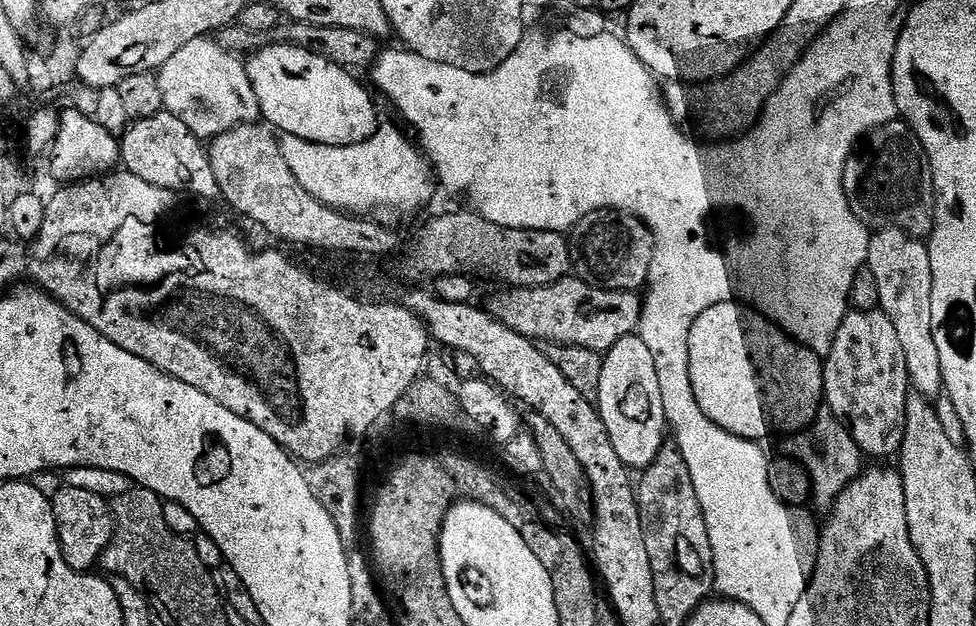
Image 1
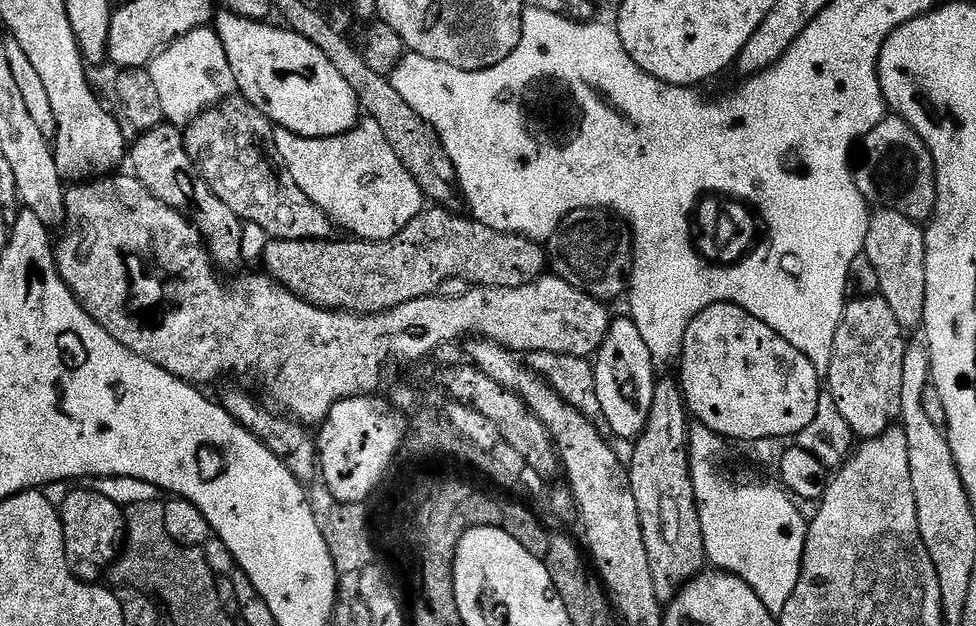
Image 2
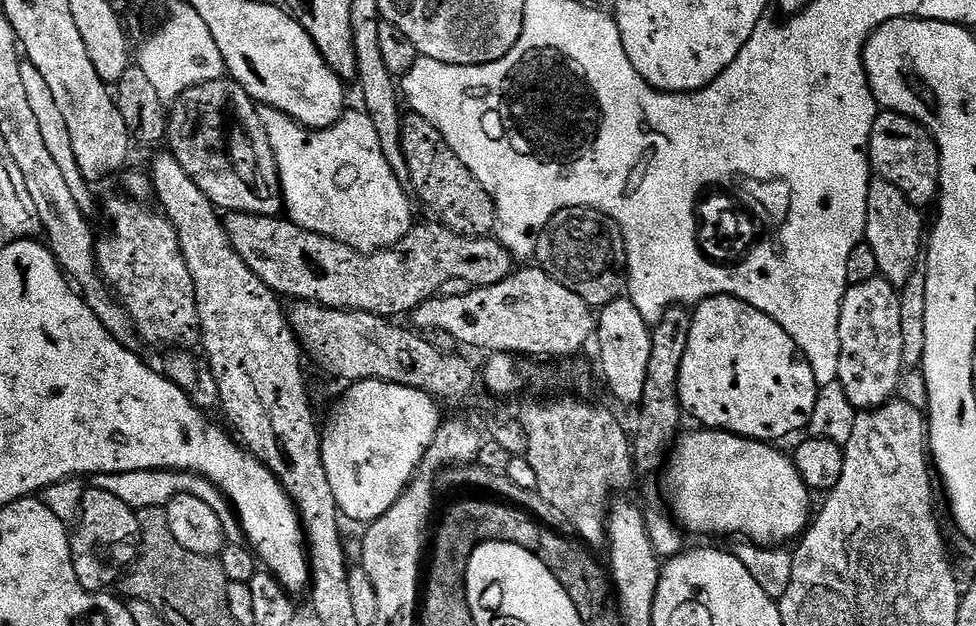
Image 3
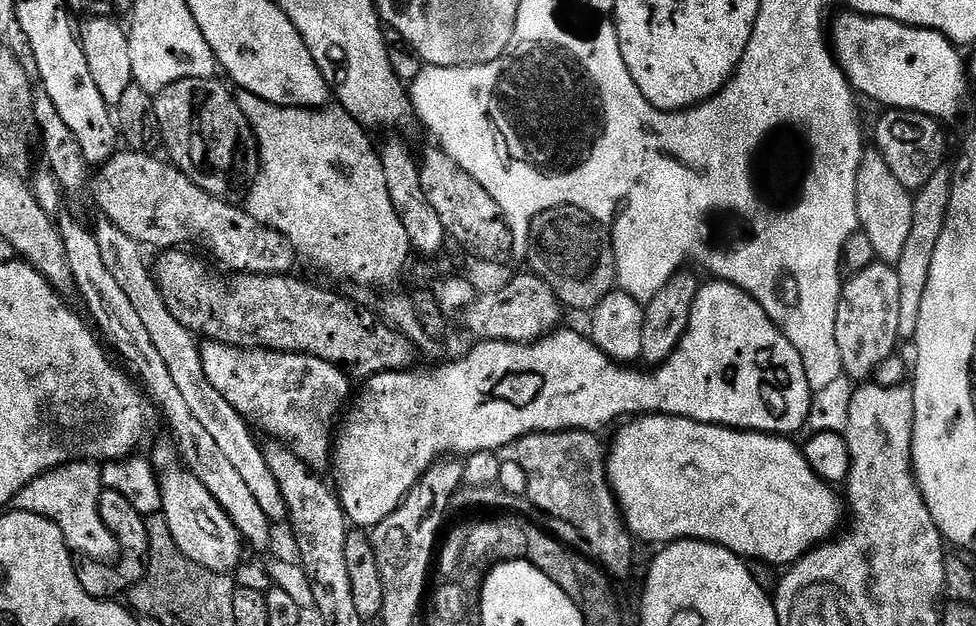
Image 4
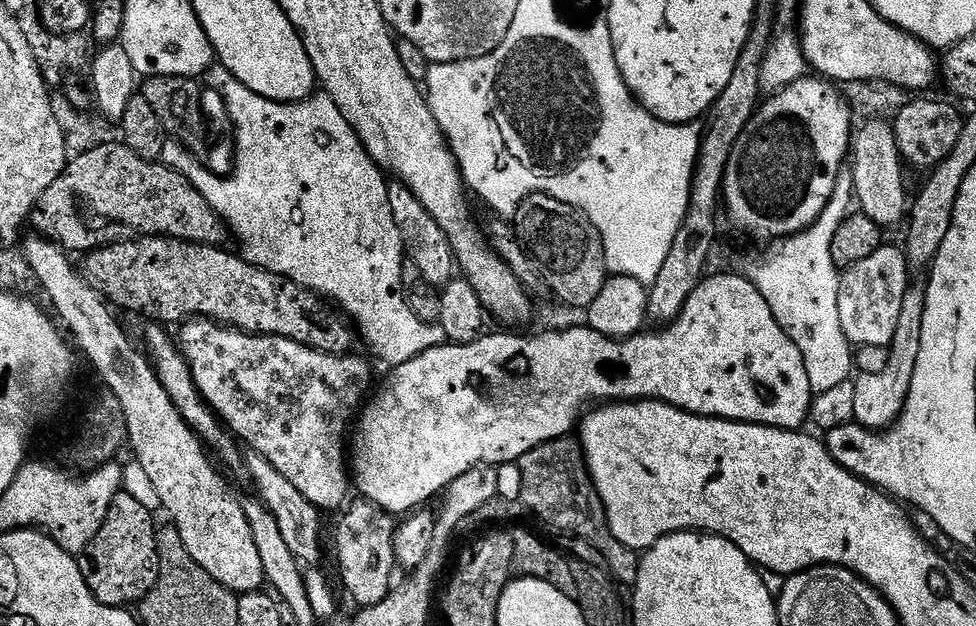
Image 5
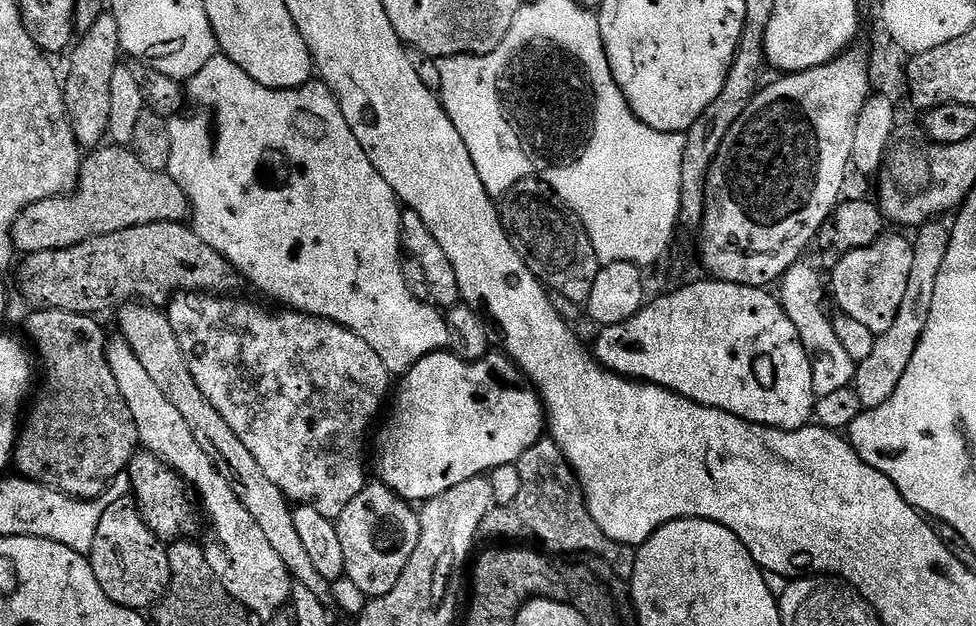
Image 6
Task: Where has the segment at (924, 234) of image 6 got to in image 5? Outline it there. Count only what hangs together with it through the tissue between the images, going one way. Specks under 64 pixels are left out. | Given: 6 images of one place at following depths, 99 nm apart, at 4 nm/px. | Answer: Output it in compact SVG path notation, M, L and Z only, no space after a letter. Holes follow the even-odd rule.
M909 287L902 298L902 315L898 318L898 330L888 348L890 362L886 362L886 370L878 374L860 372L854 383L855 423L863 428L887 430L895 424L902 414L904 403L908 401L910 386L914 382L914 366L918 366L918 350L922 350L922 318L926 318L926 291L923 287Z

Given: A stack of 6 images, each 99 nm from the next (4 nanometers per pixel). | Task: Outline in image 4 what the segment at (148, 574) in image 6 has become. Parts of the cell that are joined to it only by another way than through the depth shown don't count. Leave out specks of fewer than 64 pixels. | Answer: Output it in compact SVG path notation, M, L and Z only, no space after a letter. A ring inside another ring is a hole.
M105 490L100 496L100 513L102 522L112 532L112 536L119 544L118 559L115 562L101 562L99 560L85 559L77 567L78 582L82 582L82 590L86 594L97 598L116 598L121 594L127 593L133 586L142 579L144 572L148 568L148 535L144 525L145 517L140 515L122 494Z

